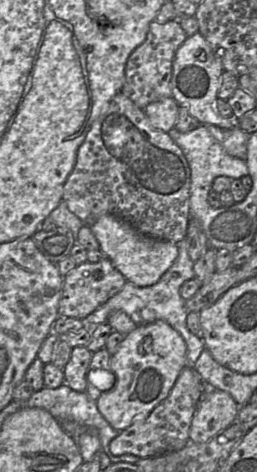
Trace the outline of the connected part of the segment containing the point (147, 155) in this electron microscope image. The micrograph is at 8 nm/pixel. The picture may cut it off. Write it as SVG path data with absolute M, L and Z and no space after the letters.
M119 92L92 123L80 145L75 166L64 184L63 200L84 225L104 215L115 215L145 236L178 243L186 237L190 218L190 167L170 135L153 127L145 111Z

